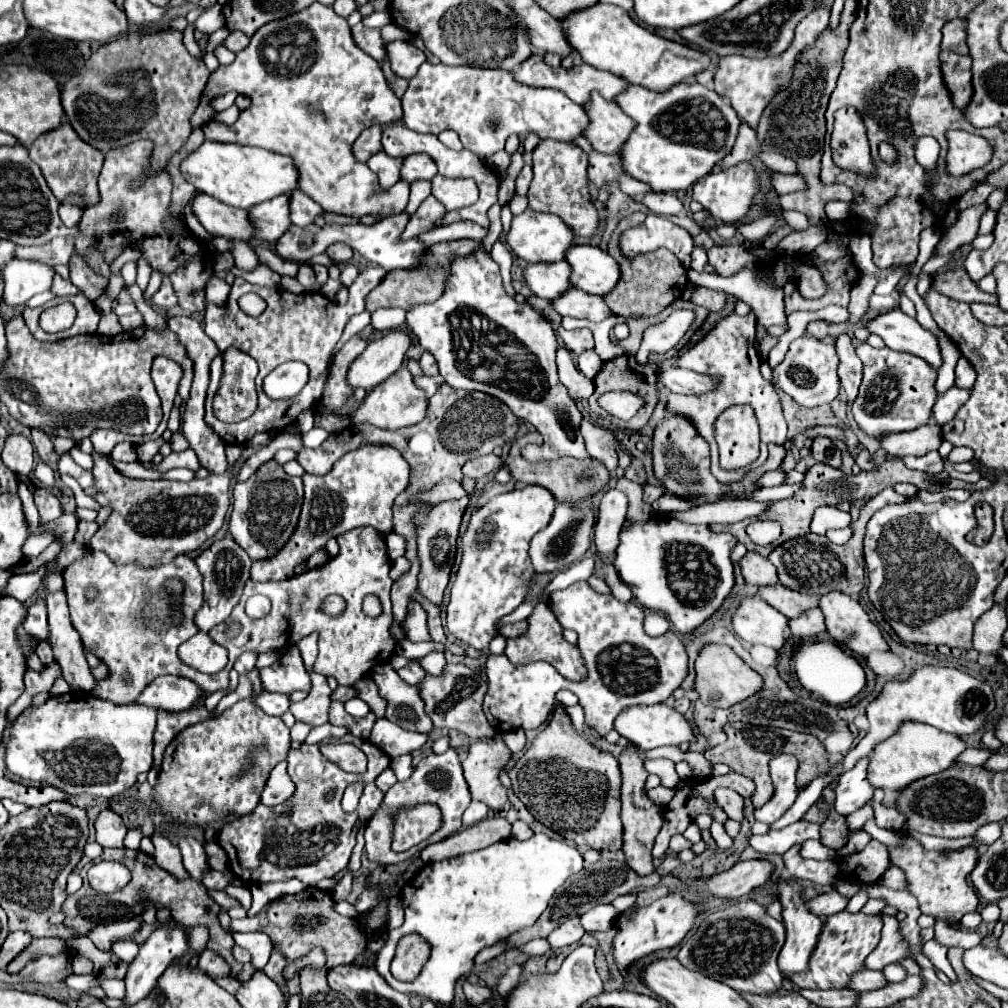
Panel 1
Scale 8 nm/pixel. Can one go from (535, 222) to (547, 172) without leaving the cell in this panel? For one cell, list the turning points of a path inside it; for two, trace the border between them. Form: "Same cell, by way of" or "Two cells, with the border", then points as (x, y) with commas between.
Two cells, with the border (529, 208), (534, 211), (551, 213), (561, 217), (562, 221), (565, 221), (566, 225), (570, 226), (573, 236)

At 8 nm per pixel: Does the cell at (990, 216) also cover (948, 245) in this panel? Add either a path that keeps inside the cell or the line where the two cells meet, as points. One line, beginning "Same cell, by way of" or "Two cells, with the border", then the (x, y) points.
Two cells, with the border (979, 235), (981, 218), (984, 216), (984, 213), (989, 209)

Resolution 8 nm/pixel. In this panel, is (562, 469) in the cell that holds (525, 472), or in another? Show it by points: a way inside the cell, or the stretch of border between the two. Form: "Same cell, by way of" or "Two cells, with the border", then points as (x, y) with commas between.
Same cell, by way of (544, 477)

